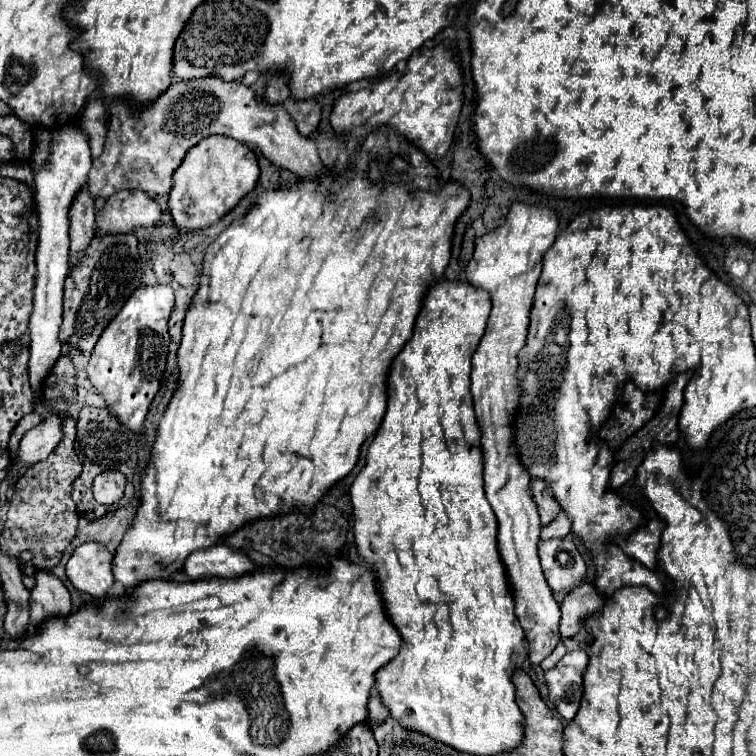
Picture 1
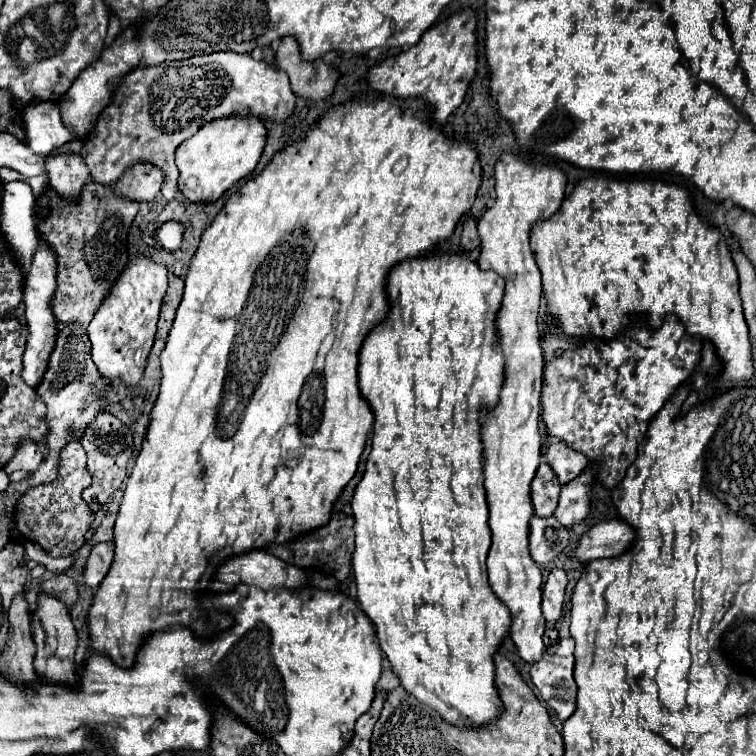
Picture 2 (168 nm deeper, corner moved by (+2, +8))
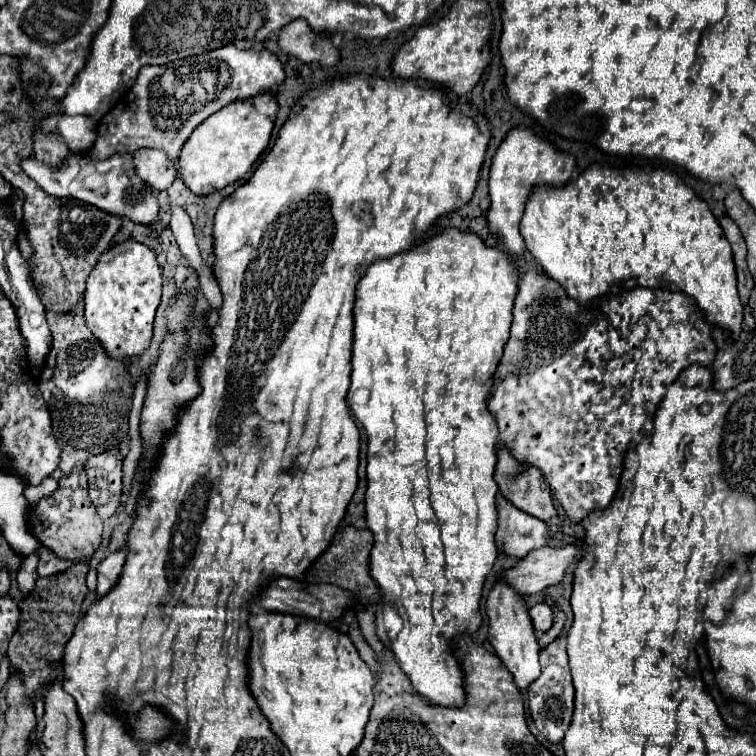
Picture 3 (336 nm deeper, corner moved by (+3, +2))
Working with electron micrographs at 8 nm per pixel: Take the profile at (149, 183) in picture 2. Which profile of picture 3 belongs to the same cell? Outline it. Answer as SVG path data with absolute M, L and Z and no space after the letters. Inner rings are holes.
M140 148L134 152L134 164L138 176L148 182L154 190L164 190L168 188L176 176L176 164L168 158L166 152L156 150L156 148Z

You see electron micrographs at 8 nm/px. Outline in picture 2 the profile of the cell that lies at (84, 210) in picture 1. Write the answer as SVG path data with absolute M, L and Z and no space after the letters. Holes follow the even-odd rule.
M77 154L49 156L47 160L49 186L67 202L81 198L83 186L89 182L89 168Z

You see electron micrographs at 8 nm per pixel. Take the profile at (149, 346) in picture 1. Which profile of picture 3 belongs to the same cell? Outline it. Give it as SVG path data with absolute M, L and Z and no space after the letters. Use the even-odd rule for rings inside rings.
M126 240L112 246L108 252L104 252L104 256L100 256L100 260L96 262L96 268L86 280L86 292L84 292L86 314L84 316L86 316L88 328L100 338L100 342L104 344L104 348L112 358L124 360L128 356L138 356L146 352L152 338L154 314L160 304L160 292L162 292L162 270L156 262L156 252L146 244L136 240Z

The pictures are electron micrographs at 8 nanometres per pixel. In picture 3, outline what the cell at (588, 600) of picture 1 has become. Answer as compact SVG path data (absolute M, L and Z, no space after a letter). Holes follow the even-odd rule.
M536 604L536 606L532 606L532 608L528 610L528 614L530 614L532 626L534 626L536 632L546 632L546 630L552 626L554 616L552 616L550 606L546 606L546 604Z

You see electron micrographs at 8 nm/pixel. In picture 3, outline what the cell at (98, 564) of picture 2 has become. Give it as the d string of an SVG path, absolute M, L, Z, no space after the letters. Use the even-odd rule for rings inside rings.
M118 550L112 552L98 568L98 596L106 596L108 590L118 582L122 568L126 562L126 552Z

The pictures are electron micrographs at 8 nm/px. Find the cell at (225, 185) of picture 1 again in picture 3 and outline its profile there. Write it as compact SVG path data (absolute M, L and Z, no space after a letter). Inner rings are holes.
M262 92L246 100L236 100L206 118L188 138L178 160L178 174L182 182L198 196L212 194L224 186L240 180L258 156L266 150L274 120L278 114L278 102L272 92Z

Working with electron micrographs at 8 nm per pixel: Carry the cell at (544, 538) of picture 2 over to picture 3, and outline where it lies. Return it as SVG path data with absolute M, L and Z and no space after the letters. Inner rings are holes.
M502 494L496 496L496 510L498 510L496 546L500 552L514 558L524 558L528 550L546 544L548 526L512 506Z

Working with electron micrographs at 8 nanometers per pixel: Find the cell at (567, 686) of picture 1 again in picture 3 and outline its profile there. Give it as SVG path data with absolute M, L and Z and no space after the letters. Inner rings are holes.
M560 634L552 644L540 650L540 666L542 666L542 674L528 690L530 716L538 732L550 744L562 744L564 732L568 730L574 712L574 686L568 668L568 656L566 656L566 634Z

